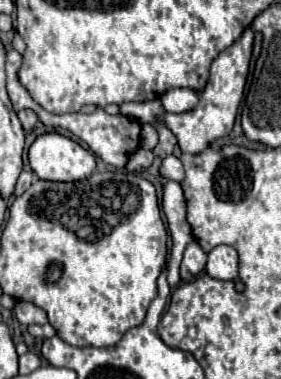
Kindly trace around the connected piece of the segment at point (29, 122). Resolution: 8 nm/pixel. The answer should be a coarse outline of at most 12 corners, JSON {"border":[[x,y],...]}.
{"border":[[31,109],[19,111],[19,119],[25,133],[37,123],[35,113]]}

